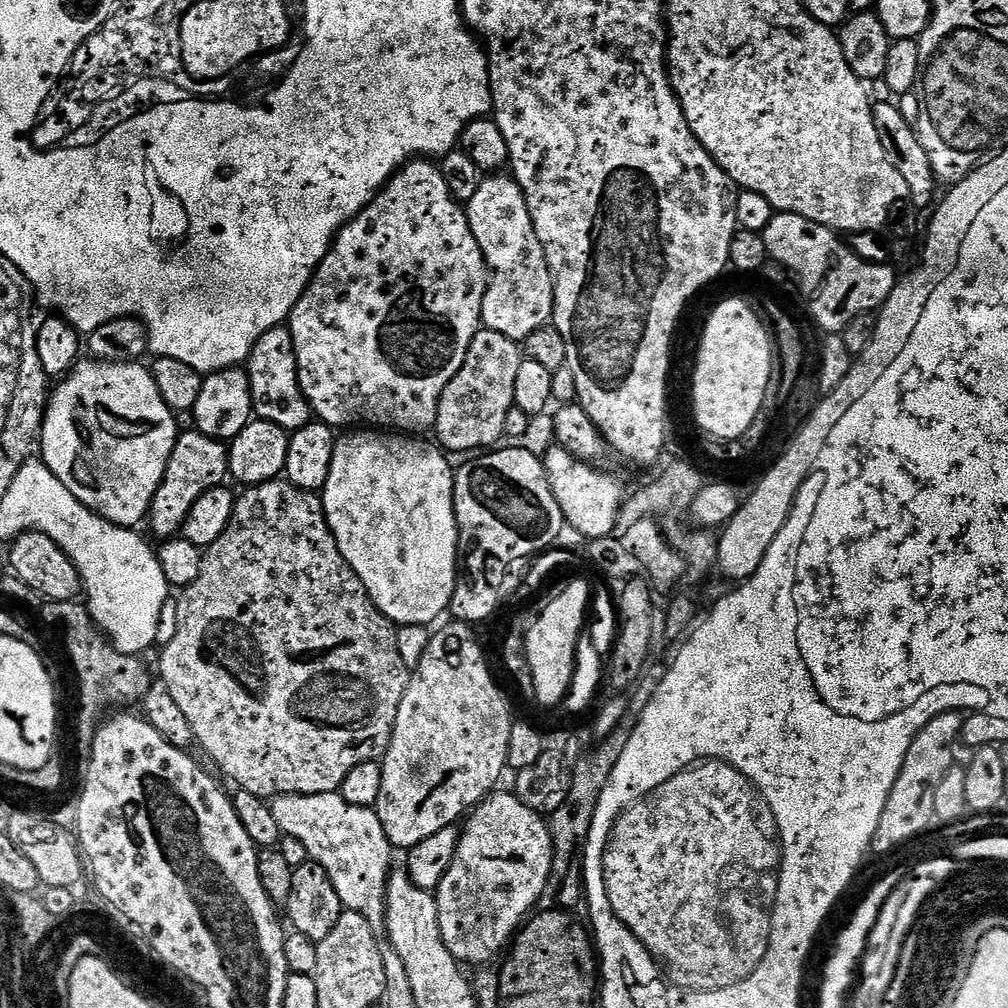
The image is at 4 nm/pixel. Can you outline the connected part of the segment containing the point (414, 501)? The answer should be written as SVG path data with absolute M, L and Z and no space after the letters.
M352 430L335 441L330 462L330 474L322 489L324 517L328 520L328 528L336 540L338 550L346 558L346 562L356 571L356 576L364 583L368 597L374 601L377 610L391 620L393 625L406 624L431 625L431 620L439 618L443 612L449 611L452 595L456 589L456 511L452 505L453 465L448 465L449 457L435 443L427 444L427 439L413 438L408 434L393 434L388 430Z

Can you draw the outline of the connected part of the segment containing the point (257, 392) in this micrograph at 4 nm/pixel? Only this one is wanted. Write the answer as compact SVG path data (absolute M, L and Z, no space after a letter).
M287 327L272 328L254 346L246 361L248 390L252 395L252 411L259 419L268 420L285 430L304 428L314 413L300 390L296 374L296 355L292 335Z

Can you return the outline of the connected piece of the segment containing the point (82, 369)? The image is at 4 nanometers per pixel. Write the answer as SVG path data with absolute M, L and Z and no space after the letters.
M84 358L73 365L67 376L59 381L60 384L56 389L51 389L50 395L46 400L44 409L44 419L38 433L38 452L43 462L53 474L62 482L62 486L66 486L66 490L70 490L70 494L85 508L96 512L98 515L109 520L112 524L117 524L120 528L135 529L136 523L143 521L148 515L149 508L152 507L152 499L158 490L158 486L164 477L164 471L168 465L170 454L174 450L178 439L178 431L175 426L175 418L172 409L168 408L162 398L162 394L158 394L158 388L154 382L151 371L147 367L143 368L143 363L129 362L126 364L107 364L104 360L93 360Z

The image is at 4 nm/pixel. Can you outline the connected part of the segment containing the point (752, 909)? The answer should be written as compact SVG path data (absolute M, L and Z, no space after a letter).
M696 756L696 760L688 760L688 764L676 767L666 779L660 780L652 788L628 800L620 812L615 812L606 834L608 841L604 847L604 881L606 894L610 898L610 908L621 923L632 931L632 935L640 941L643 951L652 956L659 964L664 975L671 983L686 991L713 992L726 990L726 986L737 980L750 978L758 966L766 958L772 945L772 935L776 932L776 916L772 908L778 906L780 884L784 884L784 864L786 863L786 845L784 845L784 828L780 828L780 816L776 816L776 808L772 808L772 800L768 800L764 788L751 781L749 771L743 766L732 764L732 760L724 760L724 756Z

